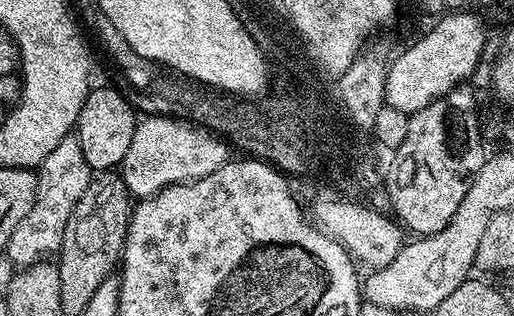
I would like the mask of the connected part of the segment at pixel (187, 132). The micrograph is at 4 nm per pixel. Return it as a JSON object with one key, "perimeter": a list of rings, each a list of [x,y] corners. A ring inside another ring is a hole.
{"perimeter":[[[152,115],[137,120],[134,139],[126,150],[126,159],[118,172],[124,178],[129,194],[133,198],[153,197],[171,185],[184,181],[197,181],[199,177],[218,171],[230,159],[230,145],[215,133],[189,120],[174,116]]]}

